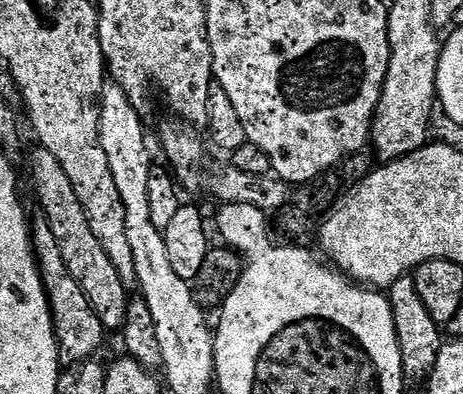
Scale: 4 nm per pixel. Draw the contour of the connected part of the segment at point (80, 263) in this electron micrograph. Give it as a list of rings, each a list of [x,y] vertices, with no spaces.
[[[36,149],[32,155],[32,177],[36,181],[36,195],[40,198],[39,210],[50,221],[54,237],[58,237],[58,249],[62,249],[66,269],[72,274],[74,281],[82,285],[86,301],[90,301],[94,313],[98,313],[98,321],[102,321],[109,332],[119,332],[126,321],[130,291],[122,285],[118,269],[114,269],[110,257],[106,257],[106,249],[102,249],[98,237],[94,237],[94,233],[90,231],[86,209],[82,209],[82,201],[78,201],[78,193],[74,193],[70,177],[66,177],[58,157],[43,149]]]

